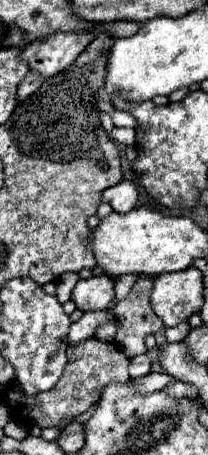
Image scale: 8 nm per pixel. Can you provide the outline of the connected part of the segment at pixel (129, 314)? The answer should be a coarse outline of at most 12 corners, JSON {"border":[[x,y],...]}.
{"border":[[137,279],[113,311],[115,343],[127,357],[163,321],[149,303],[151,279]]}

